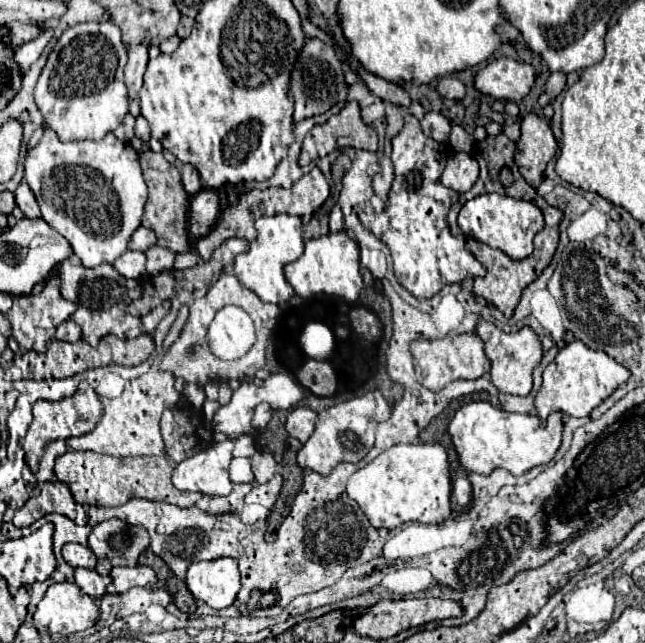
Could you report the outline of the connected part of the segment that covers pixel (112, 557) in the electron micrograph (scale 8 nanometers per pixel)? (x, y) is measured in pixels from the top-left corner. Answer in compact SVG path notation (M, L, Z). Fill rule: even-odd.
M111 518L91 530L87 546L97 556L95 570L107 576L115 566L135 566L141 552L149 548L149 534L141 526Z

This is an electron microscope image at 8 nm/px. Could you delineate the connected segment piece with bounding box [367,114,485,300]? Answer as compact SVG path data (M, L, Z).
M405 116L403 130L393 138L391 160L395 166L395 182L389 192L387 208L367 222L367 228L389 246L399 284L419 300L433 298L447 284L485 274L485 268L465 248L465 242L449 232L447 212L455 194L441 184L449 152L449 146L423 134L415 116Z

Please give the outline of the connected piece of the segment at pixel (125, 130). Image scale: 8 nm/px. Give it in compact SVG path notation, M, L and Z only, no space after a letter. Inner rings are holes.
M127 114L125 120L121 122L121 126L119 126L113 134L115 134L117 138L121 138L123 142L129 142L129 140L135 136L135 134L133 134L133 128L135 128L135 118L133 118L131 114Z

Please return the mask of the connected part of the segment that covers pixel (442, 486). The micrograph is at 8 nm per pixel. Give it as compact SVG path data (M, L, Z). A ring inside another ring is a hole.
M395 444L349 478L347 494L359 504L373 528L393 530L409 520L441 524L451 516L447 452L441 444Z

